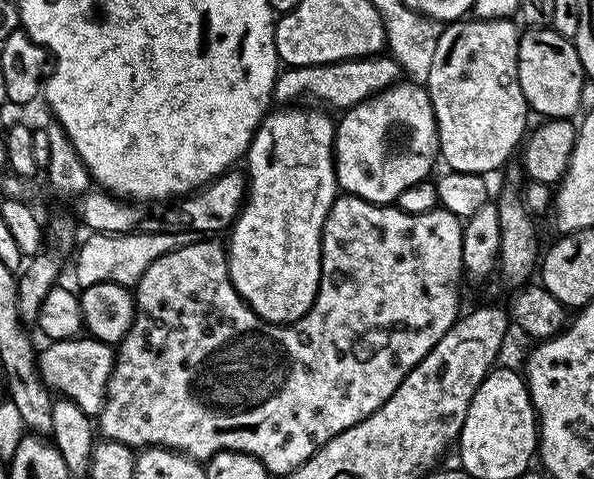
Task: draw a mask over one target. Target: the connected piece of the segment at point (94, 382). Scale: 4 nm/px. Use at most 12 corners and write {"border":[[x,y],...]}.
{"border":[[92,337],[40,348],[46,387],[100,415],[114,348]]}

